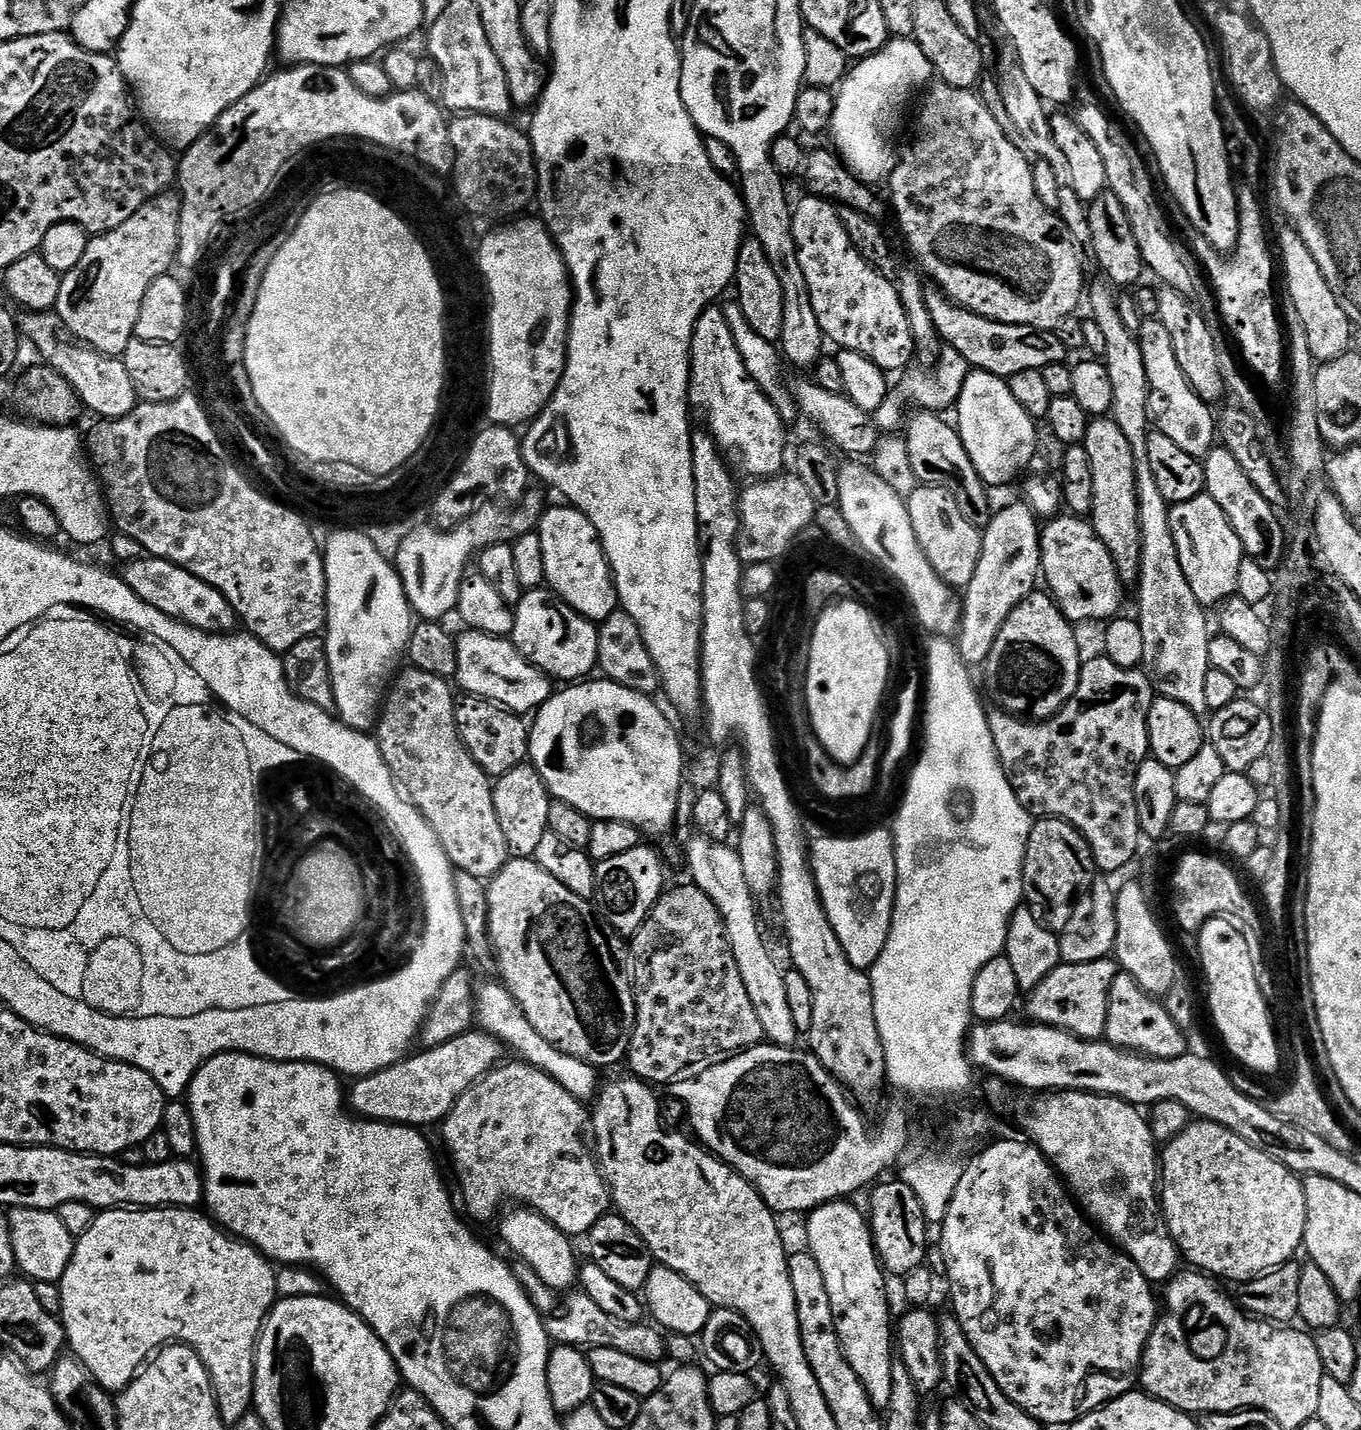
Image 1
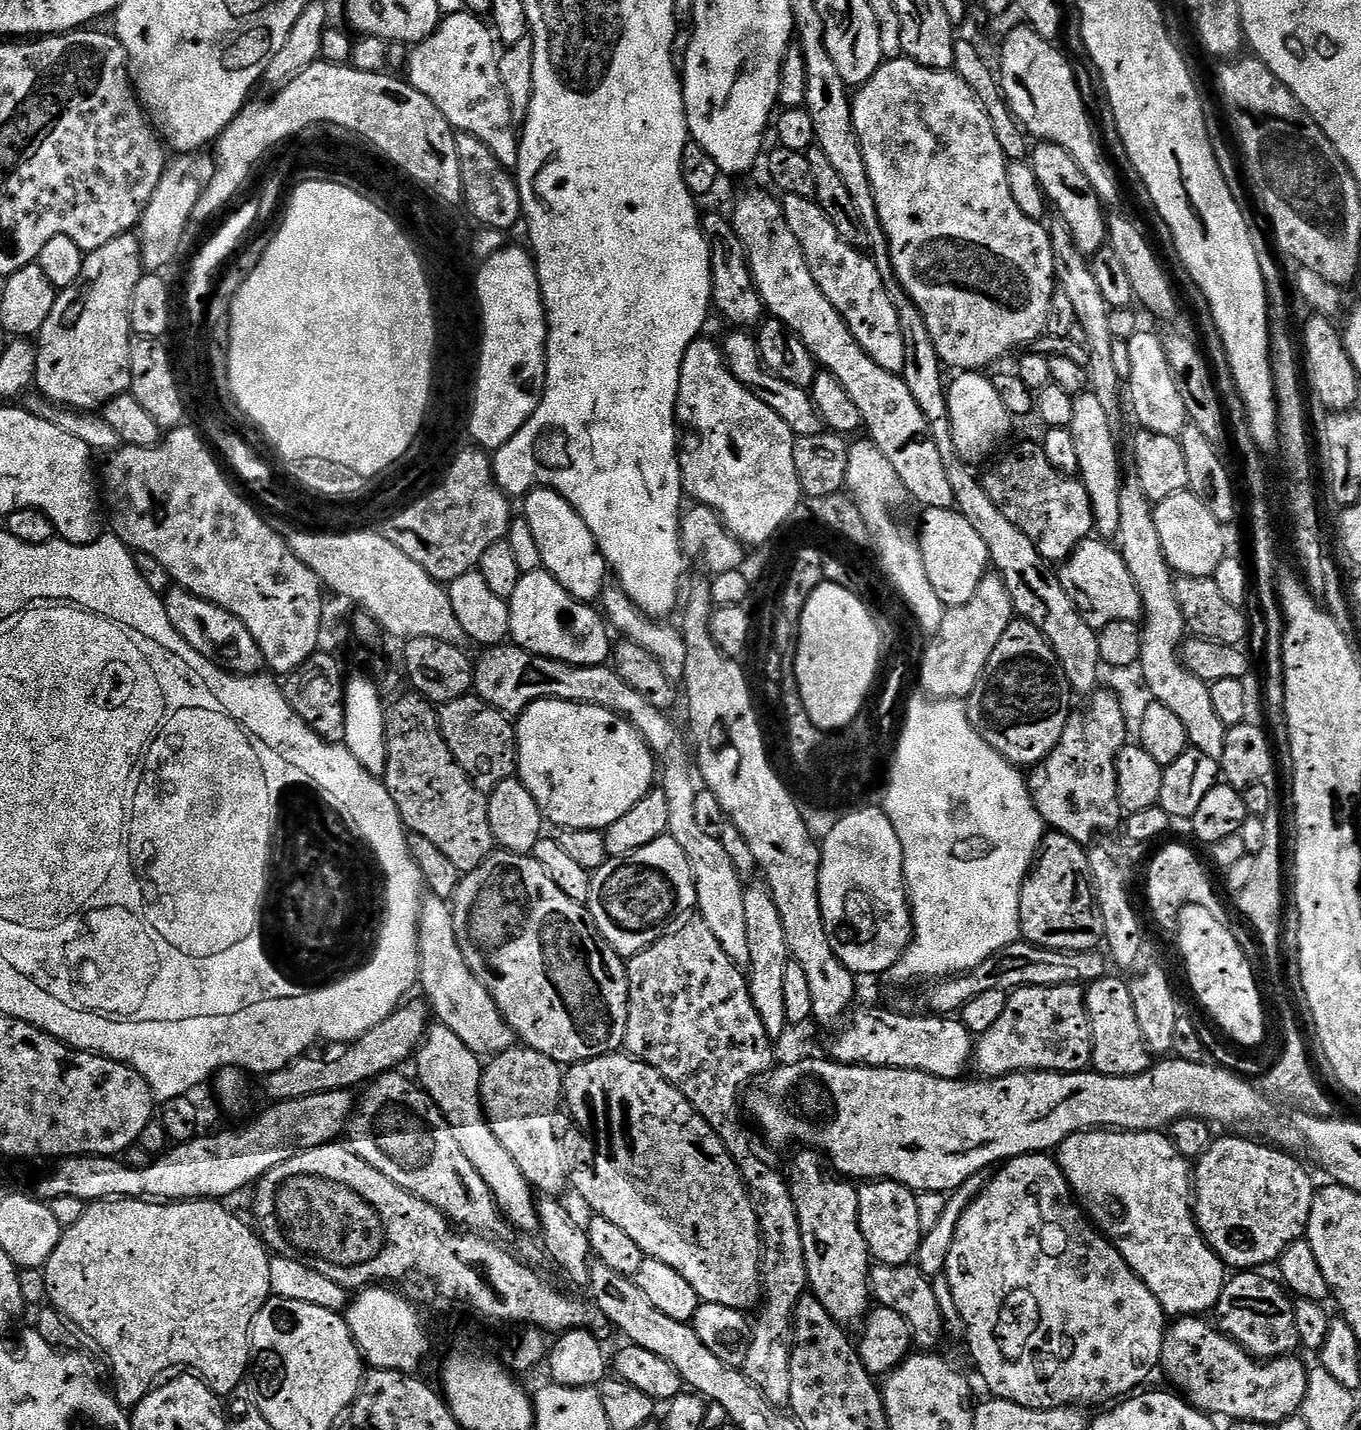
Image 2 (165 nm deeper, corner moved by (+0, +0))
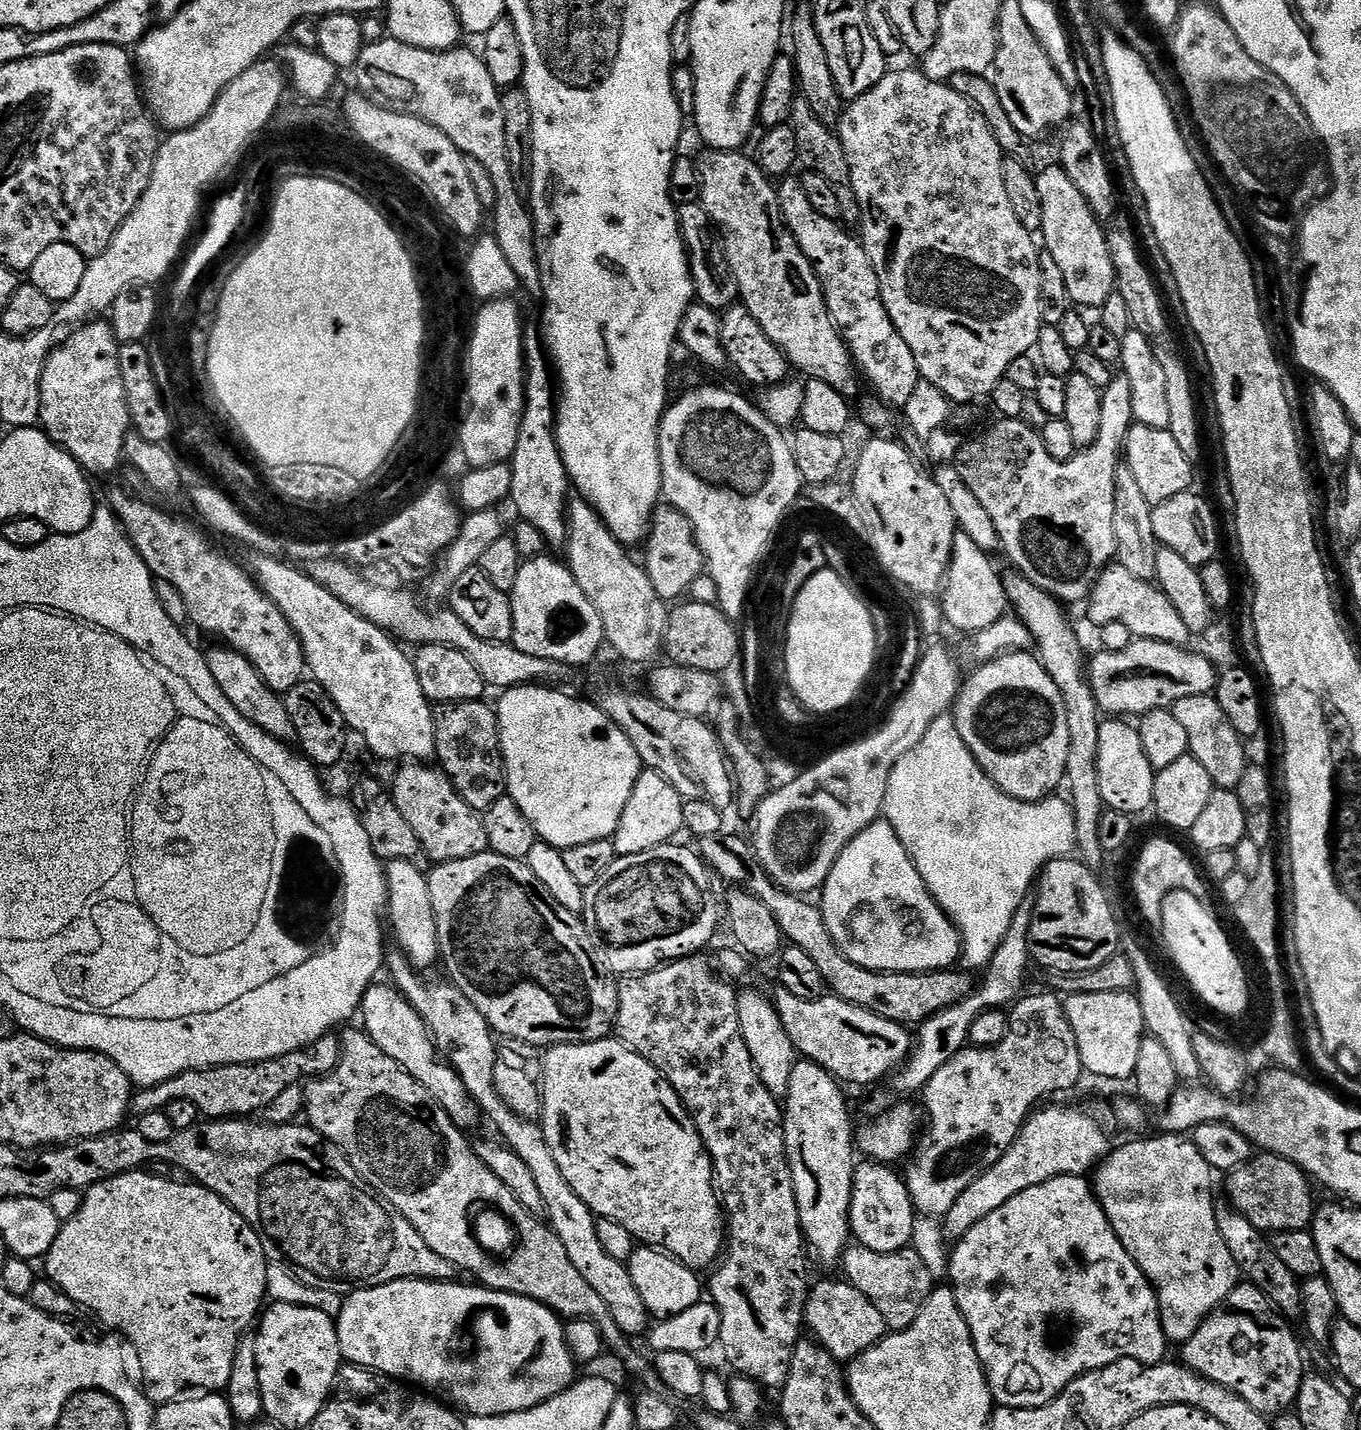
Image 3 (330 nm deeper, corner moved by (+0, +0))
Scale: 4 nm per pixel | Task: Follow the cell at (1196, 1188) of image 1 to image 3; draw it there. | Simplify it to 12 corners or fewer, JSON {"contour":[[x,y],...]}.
{"contour":[[1260,1154],[1227,1180],[1227,1203],[1265,1234],[1303,1232],[1313,1185]]}

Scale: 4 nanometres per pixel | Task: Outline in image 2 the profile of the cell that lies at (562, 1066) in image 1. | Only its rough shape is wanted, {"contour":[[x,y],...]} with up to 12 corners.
{"contour":[[449,901],[420,906],[420,974],[435,1019],[471,1052],[517,1047],[466,966]]}

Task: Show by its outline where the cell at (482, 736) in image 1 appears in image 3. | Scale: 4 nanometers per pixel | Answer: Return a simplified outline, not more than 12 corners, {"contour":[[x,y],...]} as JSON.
{"contour":[[435,705],[439,767],[475,812],[506,794],[496,709]]}

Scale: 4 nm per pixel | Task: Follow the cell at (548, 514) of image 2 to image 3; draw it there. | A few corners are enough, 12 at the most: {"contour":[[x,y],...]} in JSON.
{"contour":[[539,331],[524,333],[524,408],[510,504],[549,549],[568,542],[558,396]]}

